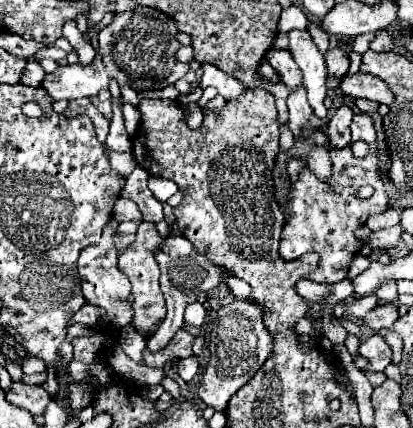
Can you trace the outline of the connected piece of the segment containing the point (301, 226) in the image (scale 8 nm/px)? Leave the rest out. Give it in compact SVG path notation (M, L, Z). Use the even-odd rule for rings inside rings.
M357 112L351 122L351 134L353 142L363 140L369 144L369 154L365 158L355 158L351 148L343 150L331 150L331 162L333 162L333 176L331 182L321 182L311 170L301 170L299 178L295 182L289 182L289 216L283 234L281 234L281 246L279 252L285 260L299 260L307 252L319 254L319 270L313 272L309 278L323 284L335 284L347 278L349 262L359 252L359 240L355 238L355 230L365 224L369 214L385 212L391 206L385 178L377 170L379 158L377 158L377 144L375 144L375 126L369 114ZM359 186L373 186L375 194L369 200L357 200L355 192Z

